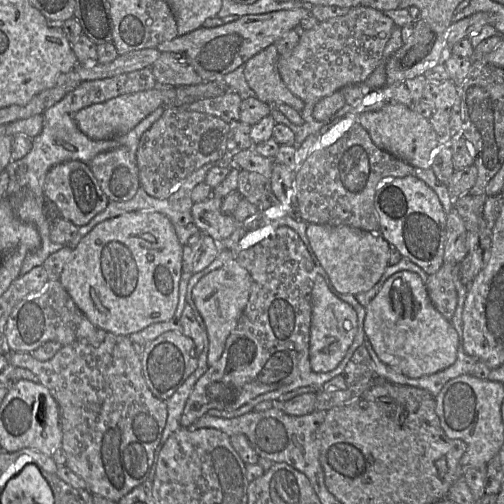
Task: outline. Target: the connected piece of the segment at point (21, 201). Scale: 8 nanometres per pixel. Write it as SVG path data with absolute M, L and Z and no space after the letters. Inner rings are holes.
M128 73L120 74L111 78L97 79L85 81L76 89L67 94L61 101L54 106L48 108L42 113L43 127L41 132L32 138L33 146L30 152L23 158L15 161L10 161L5 170L9 175L9 183L6 191L16 216L27 223L33 224L41 238L41 246L30 256L24 259L20 270L20 277L30 272L34 267L44 264L46 259L57 251L55 243L50 240L51 219L48 218L44 211L44 196L45 177L48 171L55 165L77 160L89 165L92 159L109 150L113 150L120 146L127 147L137 157L140 141L145 134L147 128L152 125L164 114L167 107L159 107L148 117L143 119L136 127L127 134L113 137L108 140L92 140L83 134L75 123L74 115L83 108L93 104L103 103L122 94L125 94L125 84L128 80ZM25 165L26 173L20 173L18 168Z

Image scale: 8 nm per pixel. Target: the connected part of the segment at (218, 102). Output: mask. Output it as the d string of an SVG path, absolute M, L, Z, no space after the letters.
M227 91L221 96L195 101L178 108L198 111L219 118L229 125L234 125L240 123L242 100L237 93Z

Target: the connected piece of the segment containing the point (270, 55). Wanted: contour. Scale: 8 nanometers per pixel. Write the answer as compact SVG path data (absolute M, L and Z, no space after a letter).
M269 45L244 64L246 81L255 97L270 108L288 105L301 113L304 102L284 84L278 71L278 60L276 45Z

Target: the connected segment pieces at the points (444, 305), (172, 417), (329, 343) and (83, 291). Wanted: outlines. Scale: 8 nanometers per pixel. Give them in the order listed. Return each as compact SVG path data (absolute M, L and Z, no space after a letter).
M443 263L436 273L428 276L425 283L432 304L449 321L458 304L458 294L453 280L456 265Z
M205 335L203 338L204 349L198 356L198 365L196 370L186 379L182 386L168 399L166 400L168 417L165 428L162 433L160 443L155 450L154 464L158 454L168 440L170 435L181 428L180 419L183 413L185 404L191 394L197 380L207 371L208 369L208 337Z
M316 273L311 291L311 308L310 365L314 372L330 372L340 364L353 343L358 326L357 312L350 304L330 291L319 273Z
M136 212L112 219L98 226L90 235L85 237L74 249L73 258L65 264L59 281L67 290L78 307L86 314L88 319L107 333L118 336L130 336L160 322L171 320L176 312L179 302L179 285L182 276L183 247L179 242L175 228L171 221L158 212Z

